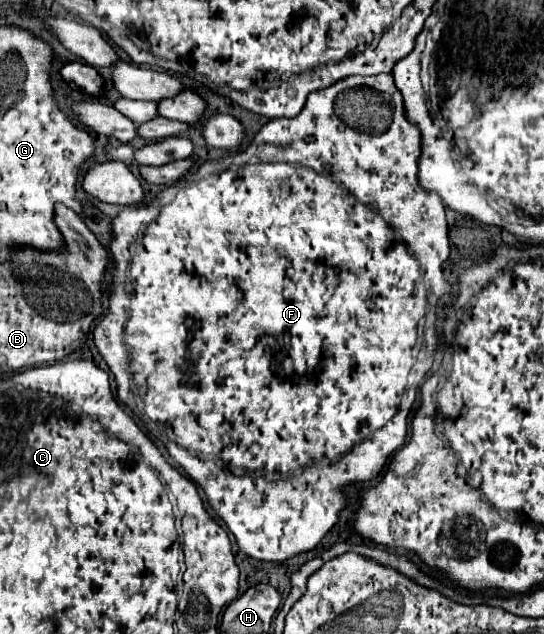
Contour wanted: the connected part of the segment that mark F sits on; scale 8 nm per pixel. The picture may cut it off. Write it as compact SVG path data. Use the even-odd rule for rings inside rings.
M375 75L375 77L345 77L345 79L341 79L341 81L339 81L339 83L335 83L335 85L331 85L331 87L325 87L325 89L319 89L319 91L311 91L311 95L307 95L307 101L305 101L305 107L303 107L303 109L301 109L301 113L299 113L299 115L297 115L297 117L293 117L293 119L275 119L275 121L269 121L269 123L267 123L267 125L263 125L263 127L261 127L261 131L259 131L259 133L257 133L257 135L255 135L255 137L253 137L253 141L251 141L251 143L249 143L249 147L247 147L247 149L245 149L245 151L241 151L241 153L237 153L237 155L233 155L233 157L225 157L225 159L215 159L215 161L205 161L205 163L203 163L203 165L199 165L199 167L197 167L197 169L195 169L195 171L191 171L191 173L187 173L187 175L185 175L185 179L179 179L179 181L177 181L177 183L175 183L175 187L173 187L173 189L175 189L175 199L173 199L173 201L171 201L171 203L167 203L167 205L163 205L163 207L161 207L161 211L159 211L159 217L157 217L157 209L149 209L149 207L125 207L125 209L123 209L123 211L121 211L121 213L117 213L117 215L115 215L115 217L113 217L113 219L111 219L111 235L113 235L113 233L115 233L115 237L111 237L111 241L109 241L109 247L107 247L107 249L109 249L109 253L111 253L111 261L115 261L115 269L113 269L113 279L111 279L111 283L109 283L109 287L107 287L107 289L109 289L109 313L107 313L107 315L105 315L105 317L103 317L103 321L99 321L99 323L97 323L97 327L95 327L95 331L93 331L93 339L95 339L95 347L97 347L97 351L99 351L99 353L101 353L101 357L103 357L103 359L105 359L105 363L107 363L107 365L109 365L109 369L111 369L111 373L113 373L113 375L115 375L115 376L116 376L116 382L117 382L117 396L118 396L118 400L119 400L119 402L122 402L122 401L123 401L123 402L127 402L127 403L130 403L130 404L132 404L132 399L131 399L131 390L130 390L130 389L129 389L129 387L128 387L128 382L129 382L129 378L125 378L125 375L124 375L124 376L123 376L123 375L121 375L121 374L120 374L120 375L119 375L119 374L118 374L118 375L117 375L117 374L115 374L115 373L117 373L117 372L116 372L116 371L121 371L121 364L125 364L125 347L129 347L129 351L131 351L131 371L133 371L133 381L135 381L135 385L137 385L137 389L139 389L139 391L141 391L141 397L143 397L143 413L145 413L145 417L147 417L147 419L149 419L149 421L151 421L151 423L157 423L157 425L161 425L161 427L163 427L163 431L165 431L165 435L167 435L167 437L169 437L169 439L171 439L171 441L173 441L173 443L169 443L169 445L167 445L167 451L169 451L169 455L171 455L171 457L173 457L173 459L175 459L175 461L177 461L177 463L179 463L179 467L181 467L181 469L183 469L183 471L185 471L185 473L187 473L187 477L191 477L191 481L193 481L193 483L197 483L197 487L198 487L198 491L199 491L199 497L201 497L201 501L203 501L203 505L205 505L205 509L207 509L207 513L209 513L209 517L211 517L211 519L214 519L214 516L213 516L213 513L215 513L215 515L217 515L217 517L219 517L219 519L220 519L220 520L221 520L221 521L222 521L222 522L223 522L223 523L224 523L224 525L222 525L222 524L219 524L219 525L220 525L220 526L221 526L221 527L223 527L223 529L225 529L225 530L226 530L226 531L227 531L227 533L228 533L228 536L229 536L229 534L231 534L231 535L232 535L232 536L233 536L233 537L234 537L234 538L235 538L235 541L236 541L236 544L235 544L235 546L232 546L232 549L231 549L231 551L232 551L232 553L233 553L233 549L235 549L235 551L239 551L239 553L241 553L241 555L245 555L245 557L247 557L247 555L251 555L251 557L253 557L253 559L259 559L259 561L285 561L285 559L289 559L289 557L295 557L295 555L299 555L299 553L303 553L303 551L311 551L311 549L315 549L315 547L317 547L317 545L319 545L319 543L321 543L321 539L323 539L323 537L325 537L325 535L327 535L327 533L329 533L329 529L331 529L331 527L333 527L333 525L335 525L335 523L337 523L337 521L339 521L339 513L341 513L341 511L343 511L343 509L345 509L345 507L347 507L347 493L345 493L345 489L347 489L347 487L349 487L349 485L353 485L353 483L367 483L367 481L371 481L371 479L375 479L375 477L377 477L377 475L379 475L379 473L381 473L381 469L383 469L383 467L385 467L385 463L387 463L387 459L389 459L389 457L391 457L391 455L393 455L393 453L395 453L395 451L397 451L397 449L399 449L399 447L401 447L401 445L403 445L403 443L405 443L405 437L407 437L407 415L409 415L409 413L411 413L411 407L413 407L413 403L415 403L415 397L417 397L417 394L418 394L418 392L419 392L419 389L420 389L420 387L421 387L421 383L423 383L423 382L424 382L424 380L425 380L425 377L426 377L426 375L427 375L427 373L428 373L428 372L429 372L429 370L431 370L431 368L432 368L432 365L433 365L433 355L434 355L434 354L435 354L435 353L436 353L436 352L437 352L437 351L438 351L438 350L439 350L439 349L440 349L440 347L441 347L441 343L440 343L440 342L439 342L439 339L438 339L438 335L439 335L439 331L438 331L438 329L439 329L439 327L438 327L438 326L437 326L437 325L433 325L433 326L430 326L430 327L429 327L429 328L428 328L428 329L427 329L427 330L426 330L426 331L425 331L425 325L427 325L427 313L429 313L429 311L431 311L431 303L433 303L433 307L437 307L437 303L439 303L439 301L441 301L441 297L443 297L443 295L449 295L449 289L447 289L447 285L449 285L449 283L447 283L447 281L445 281L445 277L443 277L443 263L447 263L447 261L449 261L449 239L447 239L447 221L445 221L445 207L443 207L443 203L439 203L439 197L437 197L437 195L425 195L425 191L423 191L423 189L421 189L421 187L419 187L419 185L417 185L417 167L415 167L415 159L419 159L419 131L415 131L415 127L411 127L411 123L407 123L407 121L405 121L405 115L403 115L403 99L401 99L401 95L399 95L399 89L397 89L397 87L395 87L395 83L393 83L393 75ZM139 231L143 231L143 237L141 237L141 241L139 241L139 245L137 245L137 247L135 247L135 249L133 249L133 257L131 257L131 263L129 263L129 243L131 243L131 241L133 241L133 239L137 239L137 235L139 235ZM129 297L131 297L131 303L151 303L151 307L155 307L155 311L167 311L167 315L171 315L171 335L159 335L159 331L147 331L147 335L127 335L127 345L125 345L125 343L124 343L124 341L125 341L125 338L124 338L124 333L123 333L123 323L125 323L125 321L127 321L127 307L129 307ZM425 345L426 345L426 349L427 349L427 355L423 355L423 357L422 357L422 358L421 358L421 359L422 359L422 360L421 360L421 361L419 361L419 362L418 362L418 363L417 363L417 359L419 359L419 353L421 353L421 351L423 351L423 347L425 347ZM231 431L255 431L255 435L231 435ZM193 451L197 451L197 453L203 453L203 455L213 455L213 457L217 457L217 459L219 459L219 461L221 461L221 463L223 463L223 465L225 465L225 467L229 467L229 469L231 469L231 471L237 471L237 469L243 469L243 471L245 471L245 473L247 473L247 474L234 474L234 475L233 475L233 473L231 473L231 471L229 471L229 469L225 469L225 467L219 467L219 465L215 465L215 463L213 463L213 461L205 461L205 459L199 459L199 457L197 457L197 453L193 453ZM323 459L327 459L327 461L335 461L335 459L339 459L339 461L337 461L337 463L333 463L333 465L329 465L329 467L311 467L311 469L307 469L307 467L309 467L309 465L311 465L311 463L313 463L313 461L323 461ZM275 475L291 475L291 477L285 477L285 479L279 479L279 481L271 481L271 483L265 483L265 481L263 481L263 479L256 479L256 478L257 478L257 477L263 477L263 478L264 478L264 477L275 477Z

